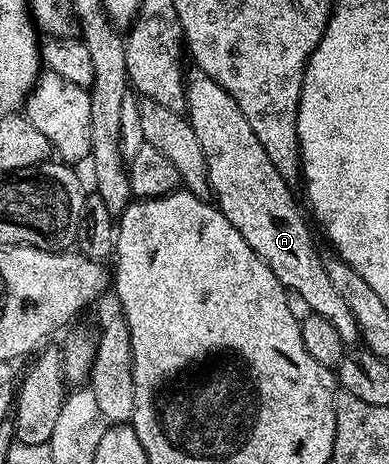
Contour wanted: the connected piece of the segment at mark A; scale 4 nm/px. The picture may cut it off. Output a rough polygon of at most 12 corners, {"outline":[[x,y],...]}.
{"outline":[[187,81],[185,116],[214,204],[329,319],[359,324],[325,275],[312,226],[237,99]]}

